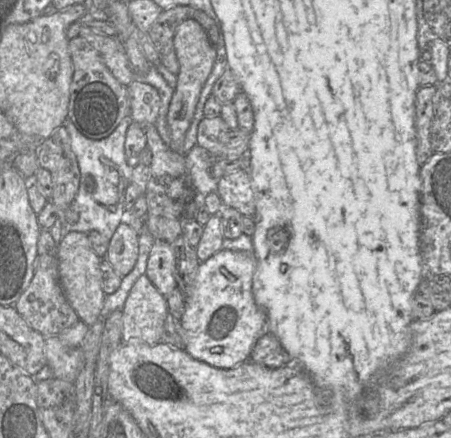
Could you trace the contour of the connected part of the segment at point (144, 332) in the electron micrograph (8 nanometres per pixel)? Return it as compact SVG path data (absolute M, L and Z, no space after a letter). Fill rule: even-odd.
M142 274L134 283L122 308L122 341L140 339L148 345L159 343L163 333L164 322L168 314L166 297L163 296L149 280Z

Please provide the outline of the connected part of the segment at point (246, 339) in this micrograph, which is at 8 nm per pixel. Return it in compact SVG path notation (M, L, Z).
M221 249L202 261L185 292L185 310L180 318L185 351L194 359L216 368L232 368L248 361L257 339L267 333L267 317L255 302L252 278L256 260L252 252Z

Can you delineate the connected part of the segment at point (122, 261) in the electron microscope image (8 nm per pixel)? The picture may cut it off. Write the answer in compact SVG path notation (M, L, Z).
M121 222L109 240L108 249L103 257L115 272L123 277L134 267L139 254L138 234L128 224Z

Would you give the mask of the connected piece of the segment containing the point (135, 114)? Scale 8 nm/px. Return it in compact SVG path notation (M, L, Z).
M133 80L127 86L130 116L140 126L155 124L161 100L155 87L140 80Z

